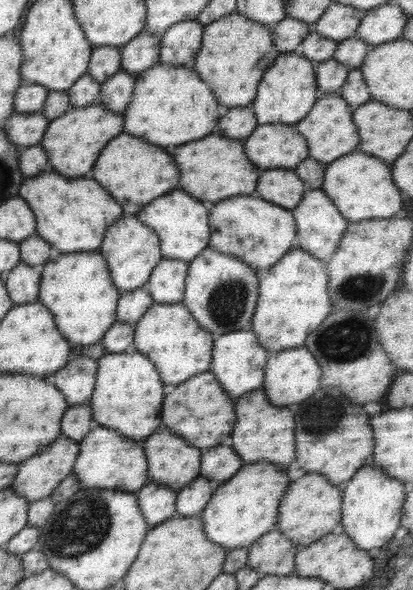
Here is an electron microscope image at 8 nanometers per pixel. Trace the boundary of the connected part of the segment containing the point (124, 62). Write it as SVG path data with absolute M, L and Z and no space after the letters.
M143 30L121 48L121 69L131 76L159 63L161 36Z

